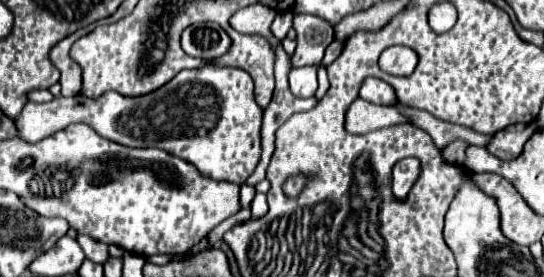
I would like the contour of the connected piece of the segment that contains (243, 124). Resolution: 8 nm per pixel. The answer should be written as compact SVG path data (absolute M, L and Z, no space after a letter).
M203 65L199 69L183 69L177 73L167 85L155 89L153 93L141 97L121 97L119 93L103 93L97 99L81 97L81 93L73 97L55 97L49 103L27 103L19 113L17 129L19 137L25 141L41 141L59 129L65 129L71 123L87 123L91 125L101 137L115 141L125 147L157 147L165 149L185 161L193 163L201 175L217 179L217 181L231 181L243 185L245 179L253 173L261 157L261 121L263 109L257 105L253 95L253 81L249 73L237 67L217 67L217 65Z

